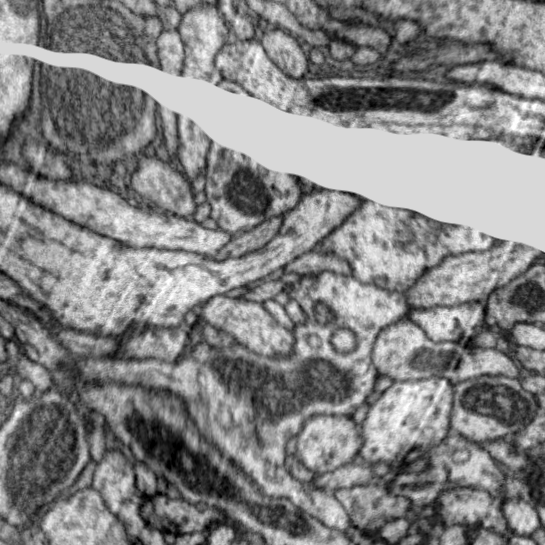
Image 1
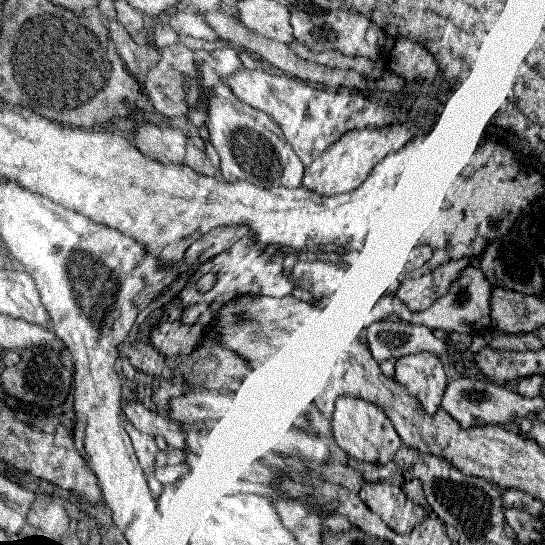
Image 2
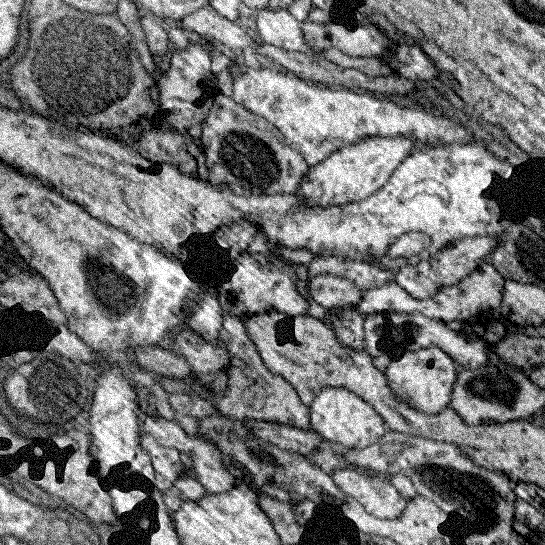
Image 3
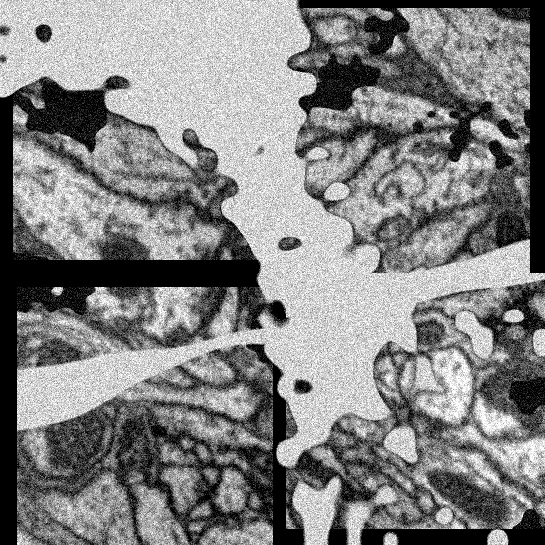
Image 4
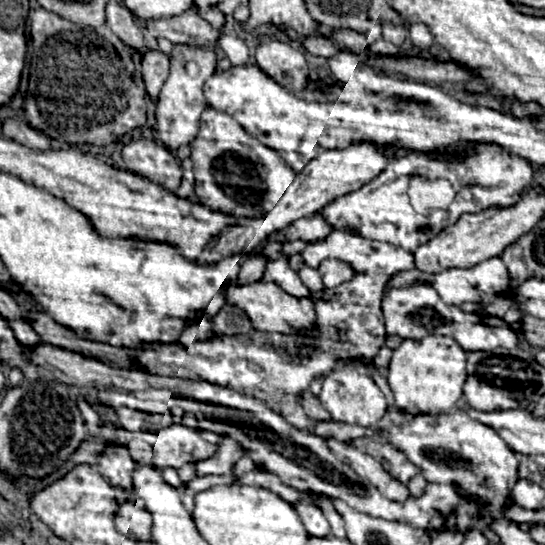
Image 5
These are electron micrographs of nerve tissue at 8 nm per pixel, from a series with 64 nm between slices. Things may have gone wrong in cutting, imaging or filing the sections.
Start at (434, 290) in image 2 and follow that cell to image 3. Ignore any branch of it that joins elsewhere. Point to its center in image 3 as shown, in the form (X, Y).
(423, 281)

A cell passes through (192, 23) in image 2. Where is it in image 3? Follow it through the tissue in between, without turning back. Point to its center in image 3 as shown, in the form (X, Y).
(225, 3)

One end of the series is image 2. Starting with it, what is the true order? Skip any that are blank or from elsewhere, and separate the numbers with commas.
2, 3, 4, 5, 1

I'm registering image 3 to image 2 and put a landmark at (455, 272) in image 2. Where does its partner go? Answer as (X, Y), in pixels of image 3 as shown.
(459, 259)

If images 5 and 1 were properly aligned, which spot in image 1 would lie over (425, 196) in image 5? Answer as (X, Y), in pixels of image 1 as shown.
(405, 236)

